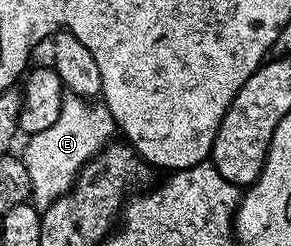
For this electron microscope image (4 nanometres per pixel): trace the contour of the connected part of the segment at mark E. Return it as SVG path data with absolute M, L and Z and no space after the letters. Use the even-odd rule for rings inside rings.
M72 93L63 95L60 115L47 129L30 136L20 159L28 170L31 187L31 203L43 212L58 197L69 192L78 171L113 139L117 125L111 112L100 102L89 102L83 96Z

